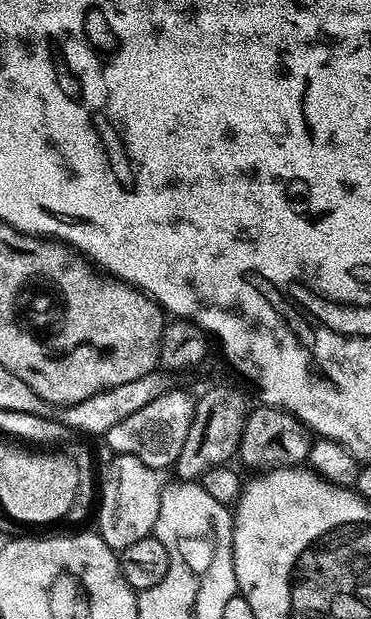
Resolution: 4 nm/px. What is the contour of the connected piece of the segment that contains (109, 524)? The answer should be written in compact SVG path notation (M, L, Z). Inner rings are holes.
M115 454L112 459L112 462L101 470L101 485L97 490L97 532L103 537L105 544L109 544L111 550L122 552L136 540L152 537L165 482L164 479L159 479L162 478L160 471L137 460L137 456Z

